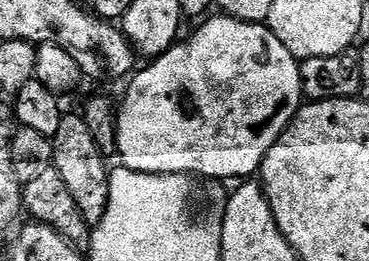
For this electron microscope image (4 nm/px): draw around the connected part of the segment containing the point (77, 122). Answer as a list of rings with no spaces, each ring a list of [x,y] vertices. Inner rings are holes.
[[[64,114],[57,133],[51,139],[53,149],[54,168],[65,180],[69,194],[73,197],[77,209],[81,209],[81,217],[92,225],[99,223],[105,217],[105,209],[109,201],[109,174],[108,160],[97,149],[97,141],[93,141],[93,133],[89,133],[89,125],[85,125],[82,114]]]

